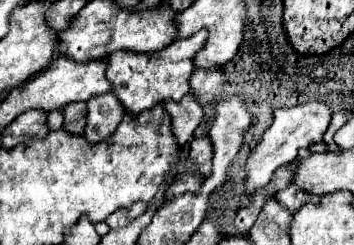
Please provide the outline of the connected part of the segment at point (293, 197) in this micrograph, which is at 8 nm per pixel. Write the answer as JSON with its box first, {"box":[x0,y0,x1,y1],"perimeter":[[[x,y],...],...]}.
{"box":[275,182,321,212],"perimeter":[[[291,182],[285,190],[277,192],[277,194],[275,194],[275,198],[277,198],[281,204],[285,204],[291,212],[297,212],[297,210],[299,210],[303,204],[307,204],[307,202],[317,204],[317,202],[321,200],[321,196],[305,194],[305,190],[297,190],[297,186],[293,186],[293,182]]]}

